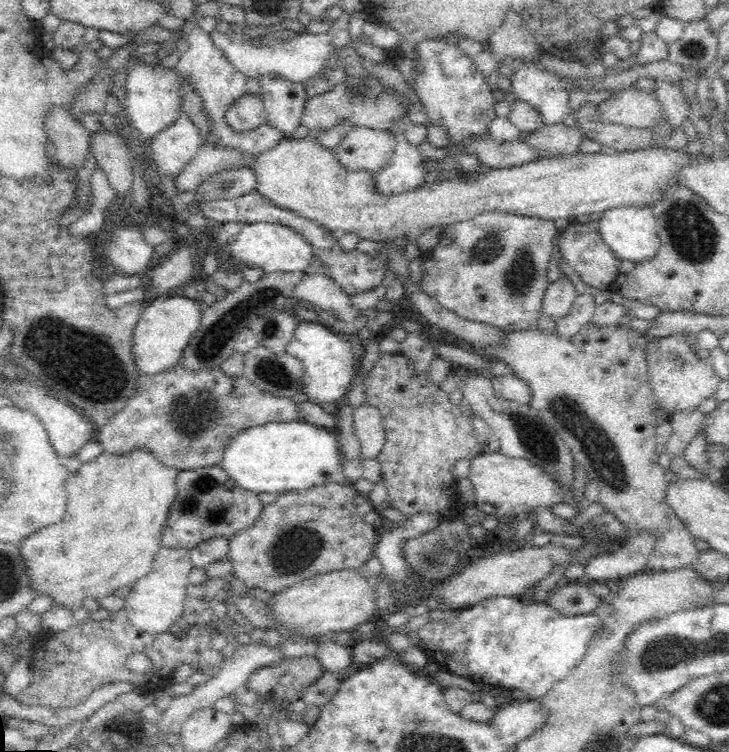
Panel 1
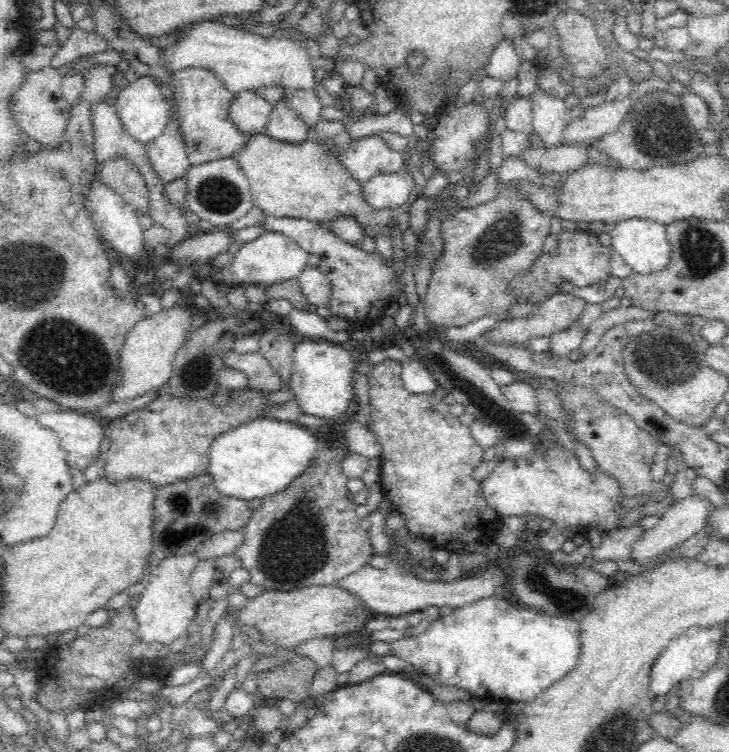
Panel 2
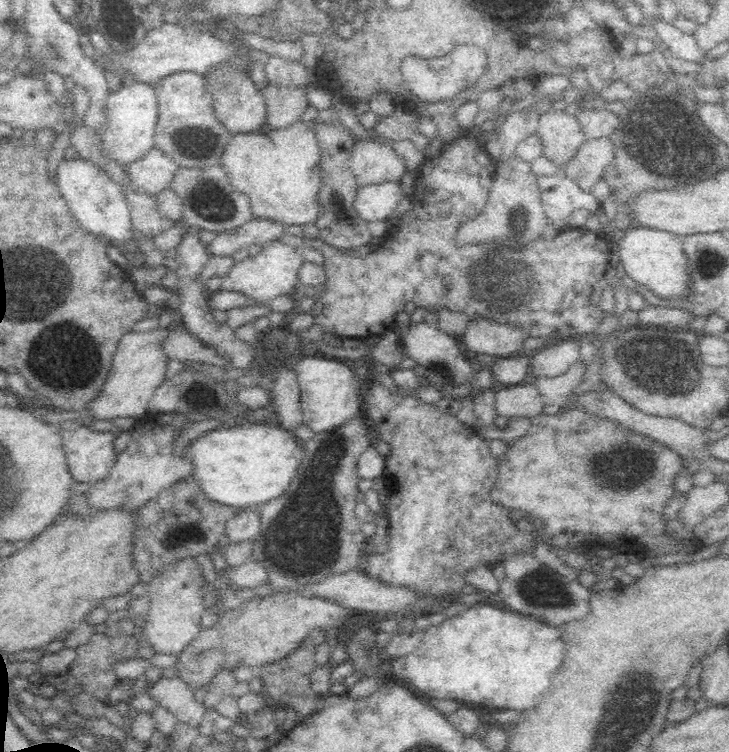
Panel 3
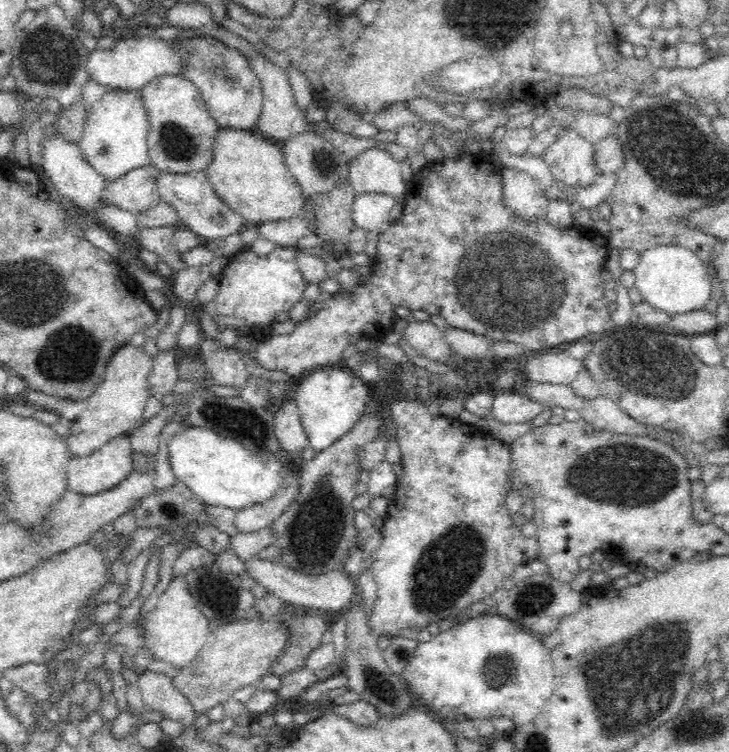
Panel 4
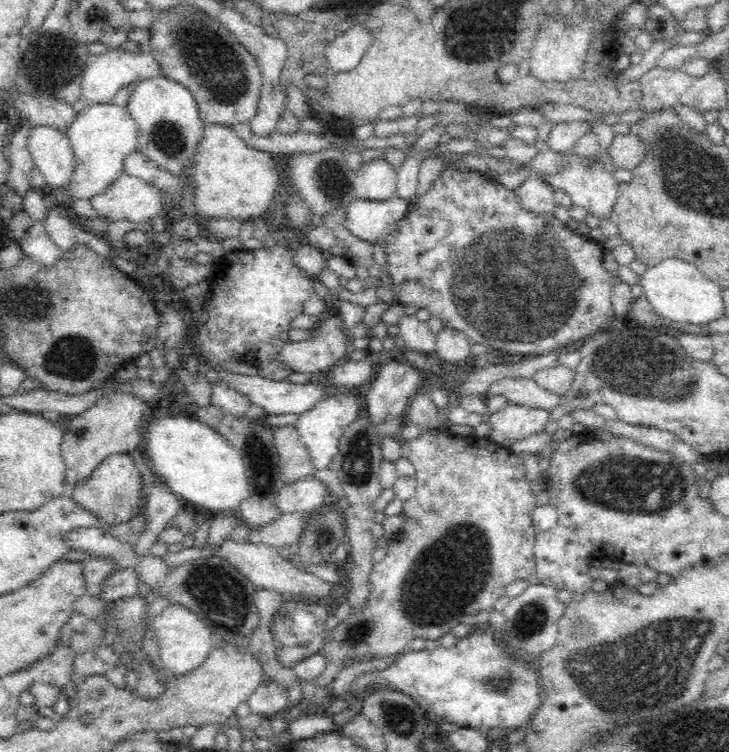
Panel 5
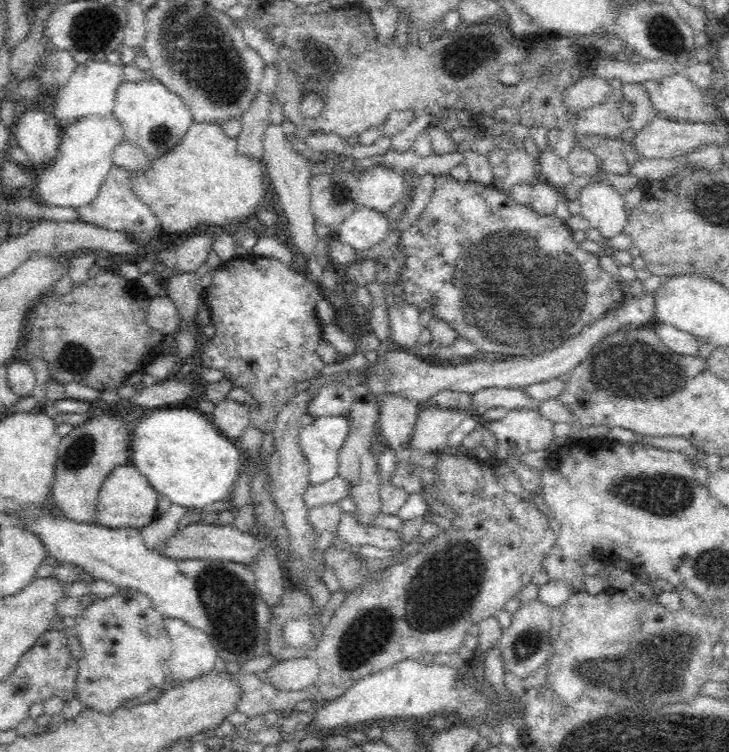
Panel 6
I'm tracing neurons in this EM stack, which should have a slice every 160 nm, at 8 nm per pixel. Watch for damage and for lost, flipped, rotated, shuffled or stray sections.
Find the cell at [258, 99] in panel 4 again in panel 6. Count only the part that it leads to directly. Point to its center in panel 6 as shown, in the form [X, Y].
[195, 50]

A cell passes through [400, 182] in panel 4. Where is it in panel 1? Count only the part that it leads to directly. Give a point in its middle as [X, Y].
[361, 148]

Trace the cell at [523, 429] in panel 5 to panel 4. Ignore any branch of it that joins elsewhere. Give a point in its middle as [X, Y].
[510, 407]

